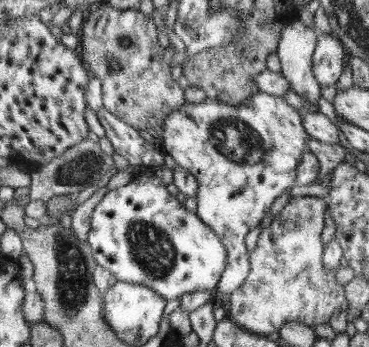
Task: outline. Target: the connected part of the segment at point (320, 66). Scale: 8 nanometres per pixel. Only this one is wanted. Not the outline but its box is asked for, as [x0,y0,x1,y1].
[312,35,347,88]

